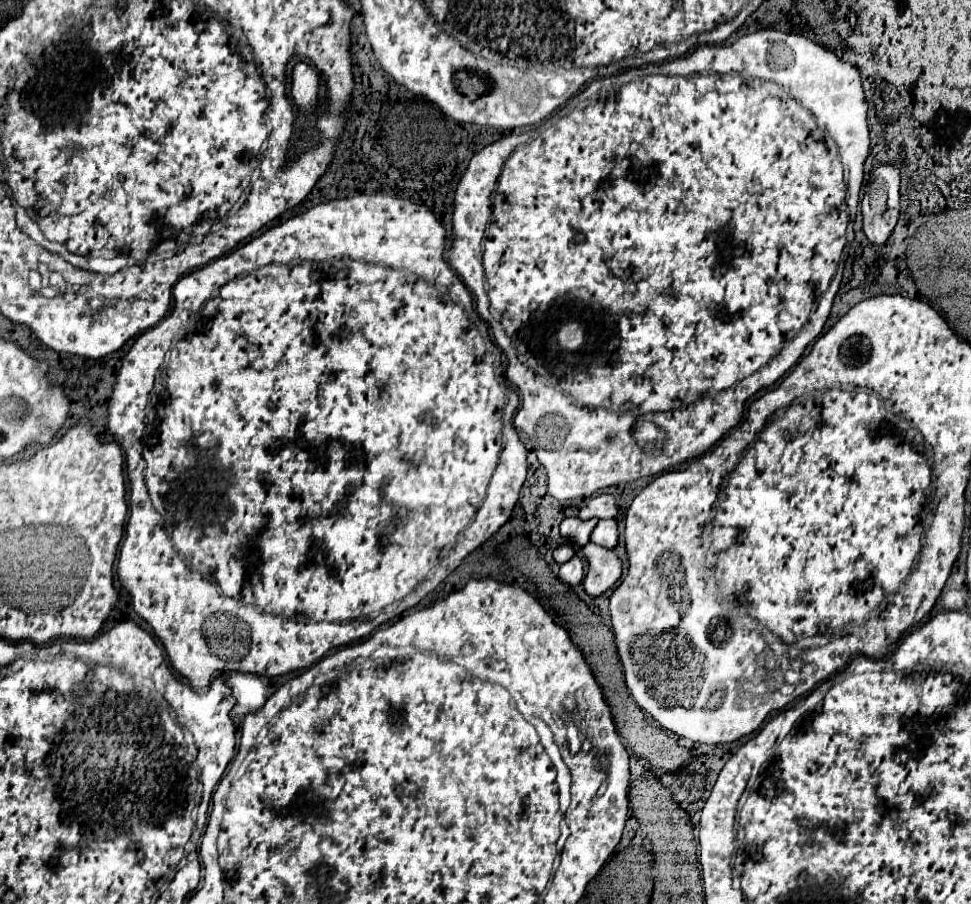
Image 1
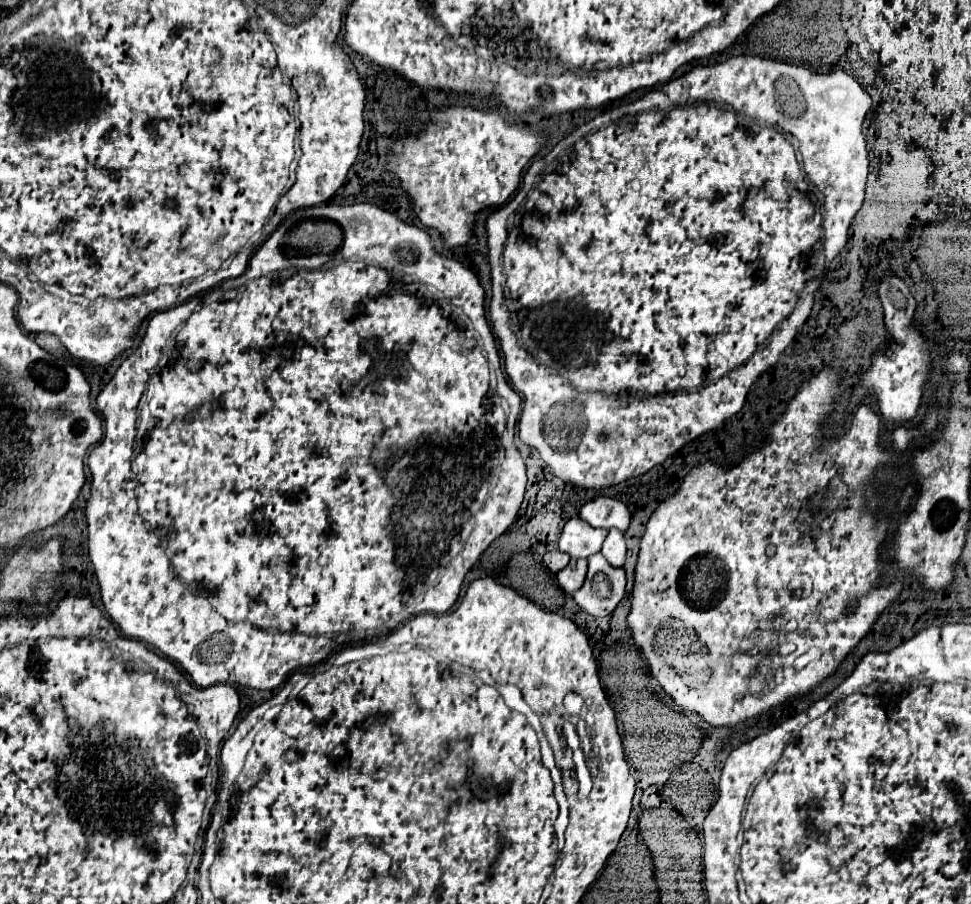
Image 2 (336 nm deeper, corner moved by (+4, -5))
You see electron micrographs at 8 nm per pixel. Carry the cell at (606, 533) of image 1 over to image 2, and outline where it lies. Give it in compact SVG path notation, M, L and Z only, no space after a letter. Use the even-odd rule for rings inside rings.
M610 529L610 533L608 533L608 537L606 537L600 553L608 559L608 563L612 567L622 567L624 565L624 557L626 557L624 535L618 529Z

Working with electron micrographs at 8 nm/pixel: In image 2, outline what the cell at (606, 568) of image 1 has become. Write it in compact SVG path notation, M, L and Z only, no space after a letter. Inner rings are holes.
M602 553L588 559L588 575L584 585L574 593L574 601L590 615L604 617L614 611L626 593L624 569L612 567Z

